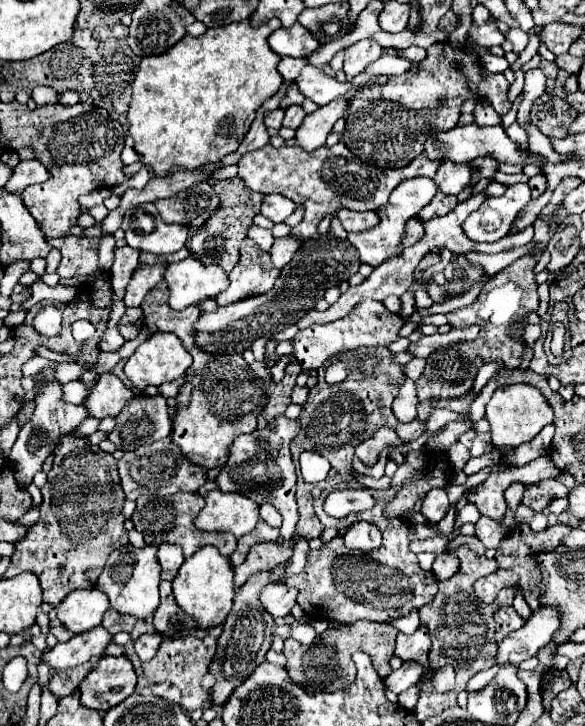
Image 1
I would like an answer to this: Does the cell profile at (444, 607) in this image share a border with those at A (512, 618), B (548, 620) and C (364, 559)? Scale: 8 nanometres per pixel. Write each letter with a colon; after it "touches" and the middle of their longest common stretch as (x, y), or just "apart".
A: touches (494, 626)
B: touches (497, 653)
C: touches (433, 598)

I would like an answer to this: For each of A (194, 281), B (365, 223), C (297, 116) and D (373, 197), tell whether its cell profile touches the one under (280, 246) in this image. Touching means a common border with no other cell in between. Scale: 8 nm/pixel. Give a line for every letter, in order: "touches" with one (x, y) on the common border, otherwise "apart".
A: apart
B: apart
C: apart
D: touches (298, 237)

